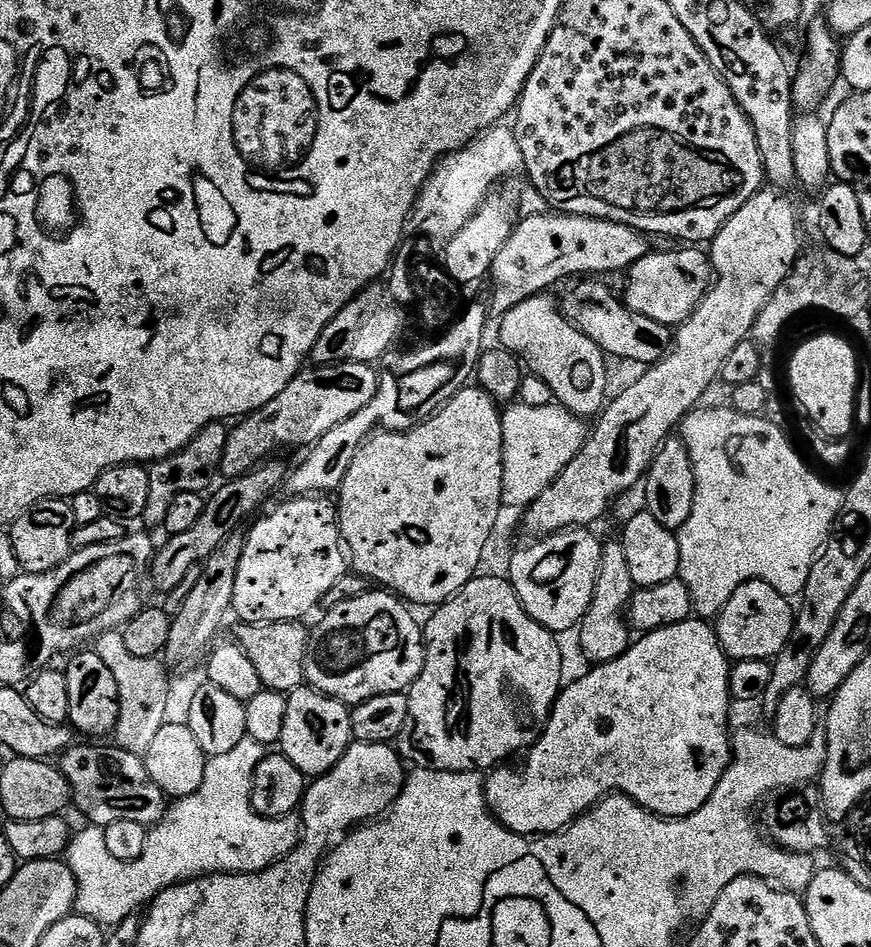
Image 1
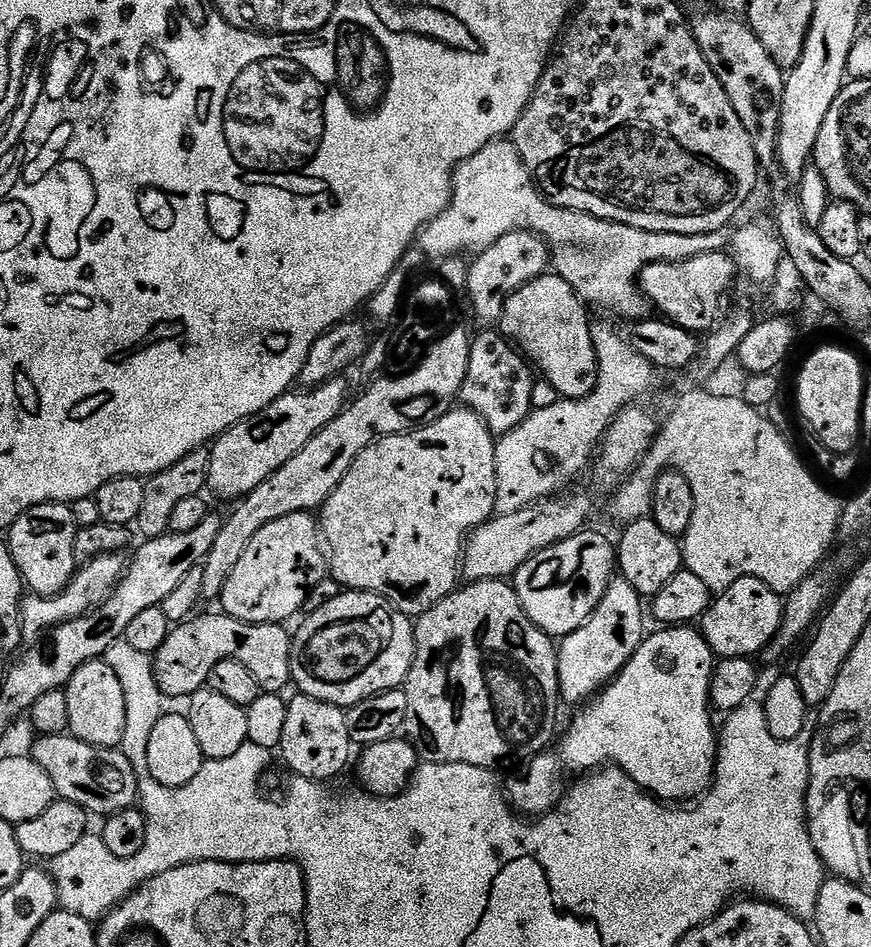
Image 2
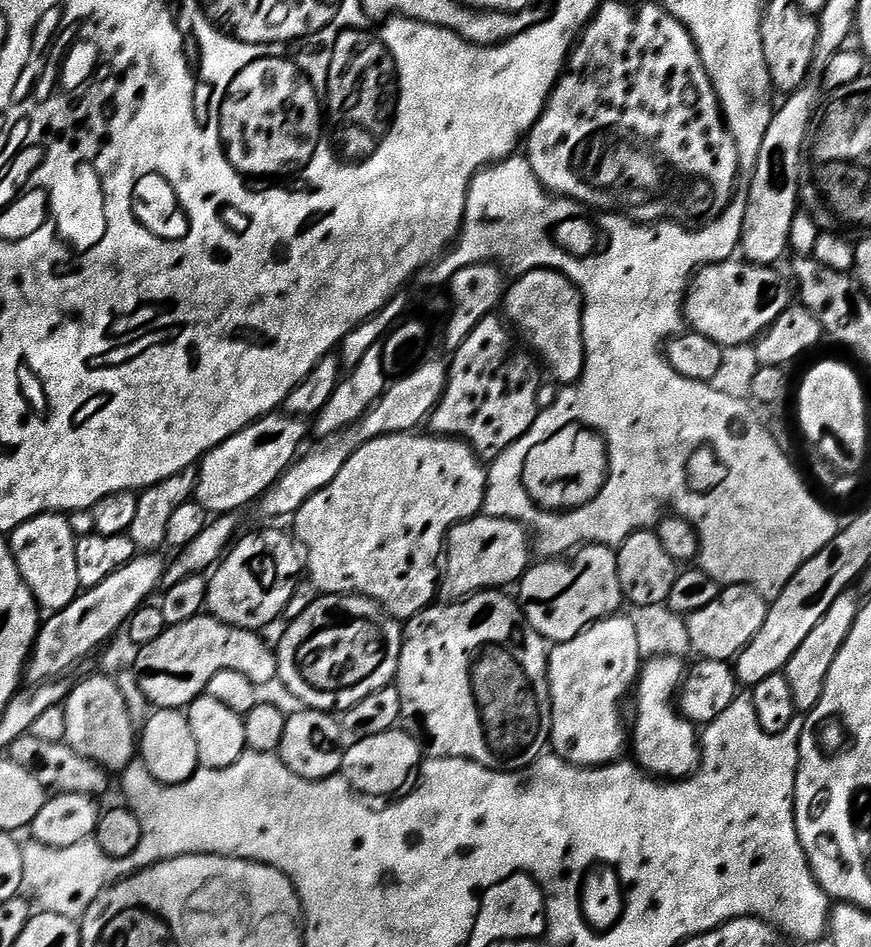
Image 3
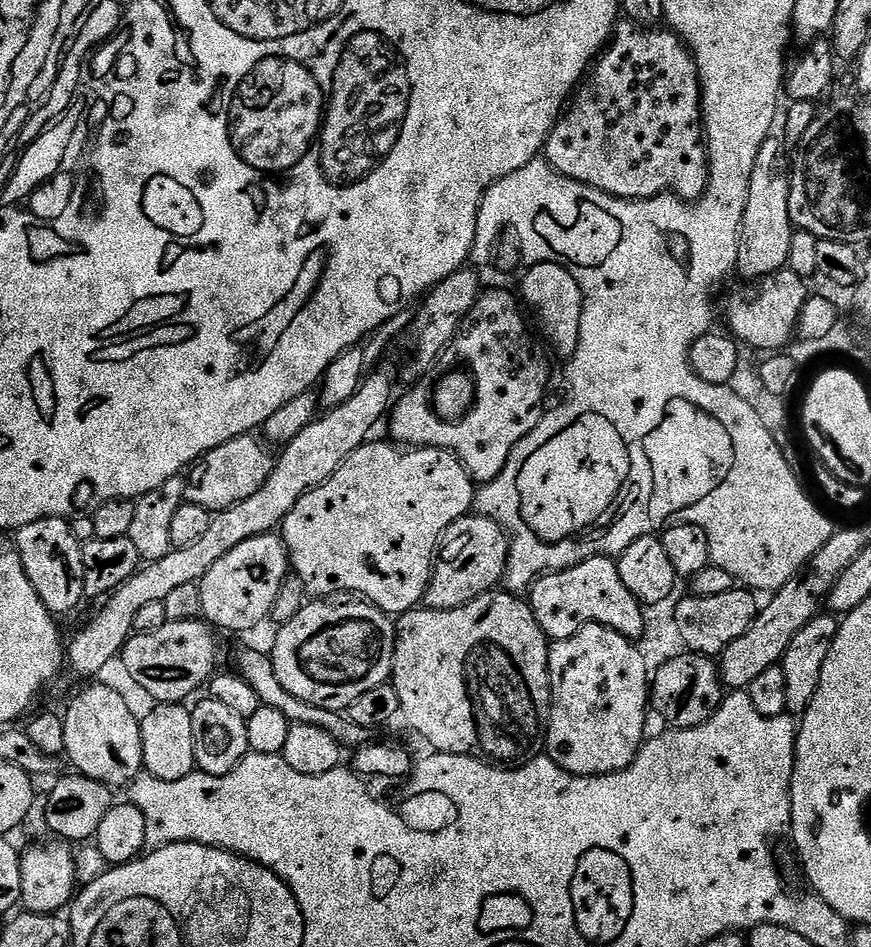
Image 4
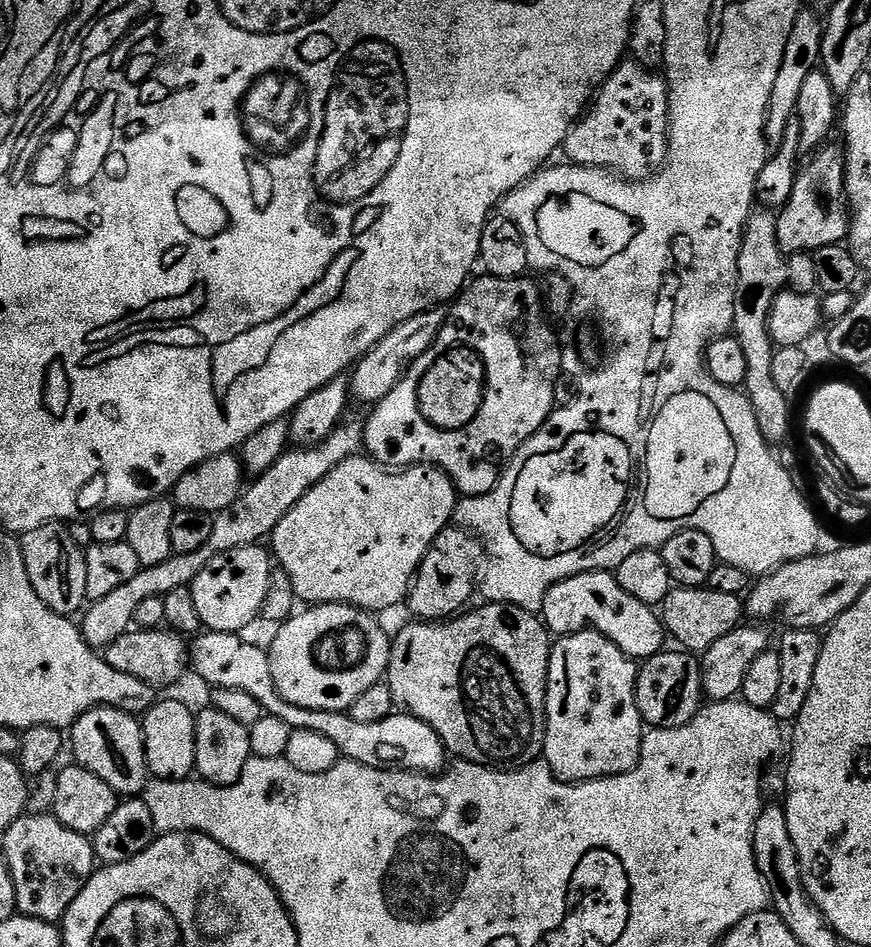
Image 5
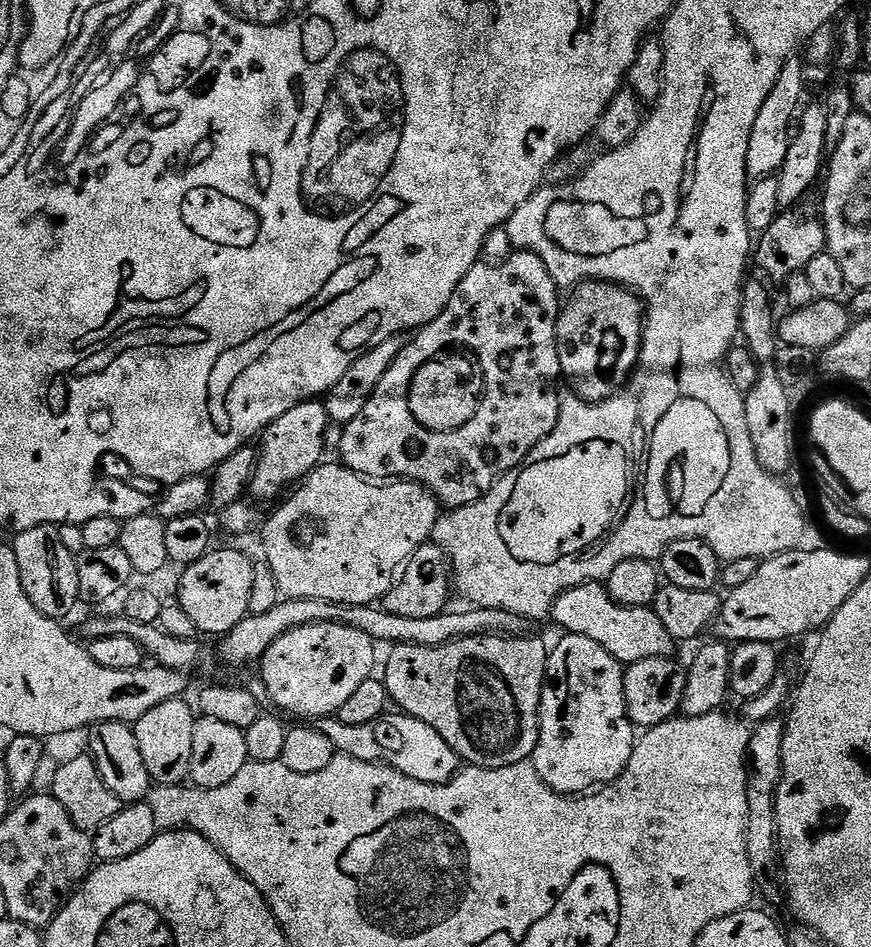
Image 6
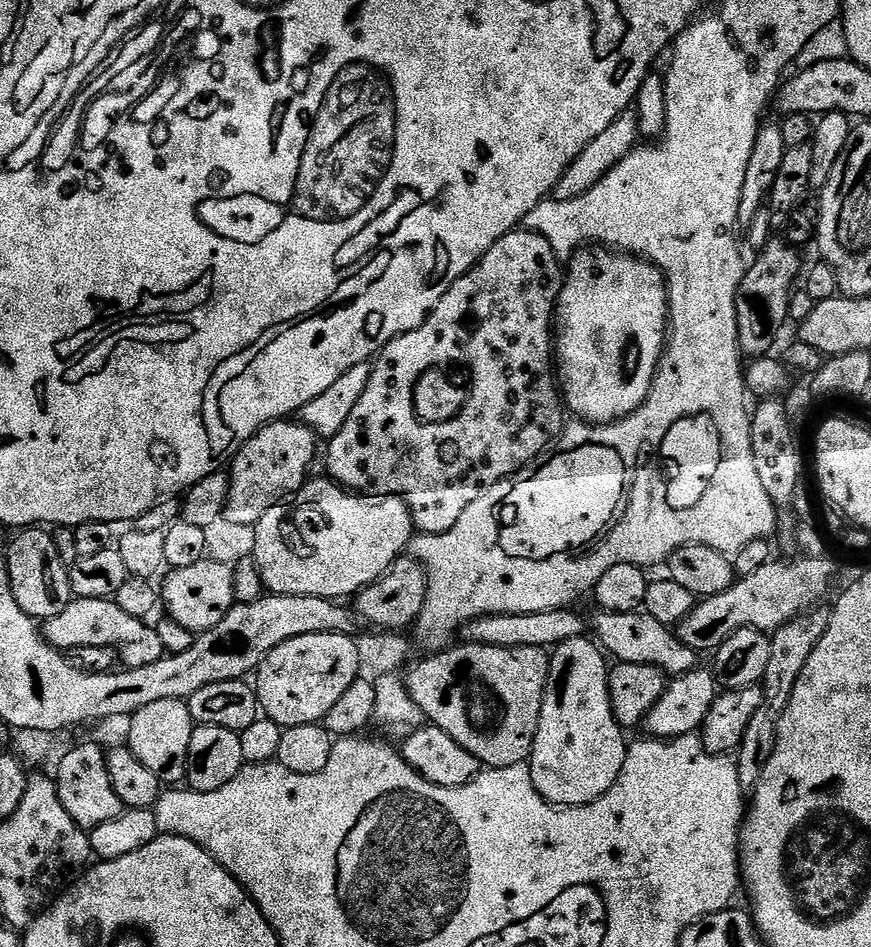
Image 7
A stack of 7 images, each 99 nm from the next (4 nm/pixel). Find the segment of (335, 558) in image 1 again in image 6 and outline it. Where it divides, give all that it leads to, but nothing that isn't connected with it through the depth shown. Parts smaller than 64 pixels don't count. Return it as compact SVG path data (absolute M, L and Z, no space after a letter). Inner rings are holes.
M236 548L209 550L201 560L187 565L180 576L178 599L190 614L197 633L209 632L215 638L227 636L248 615L250 589L254 586L254 560Z

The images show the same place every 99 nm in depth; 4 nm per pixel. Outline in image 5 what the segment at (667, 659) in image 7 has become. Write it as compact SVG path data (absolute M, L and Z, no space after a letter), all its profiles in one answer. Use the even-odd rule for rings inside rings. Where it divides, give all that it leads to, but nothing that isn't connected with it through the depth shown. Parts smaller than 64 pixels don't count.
M583 572L558 582L546 594L542 619L544 627L556 638L572 632L601 632L622 654L637 662L649 660L666 648L666 629L657 609L626 594L612 572Z

